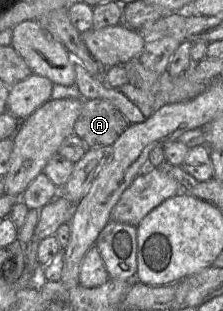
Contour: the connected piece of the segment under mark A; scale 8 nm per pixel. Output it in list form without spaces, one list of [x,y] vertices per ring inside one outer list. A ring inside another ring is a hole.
[[[104,99],[84,100],[74,125],[74,134],[81,138],[87,147],[108,147],[119,138],[128,125],[127,119],[111,102]]]

